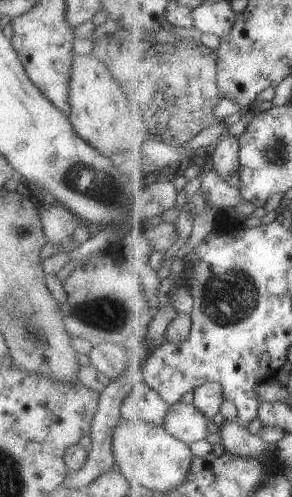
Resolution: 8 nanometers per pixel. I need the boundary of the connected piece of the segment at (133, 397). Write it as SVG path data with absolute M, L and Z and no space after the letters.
M145 382L142 388L134 386L128 390L120 405L120 418L124 422L147 422L164 426L167 414L172 408L157 390Z

